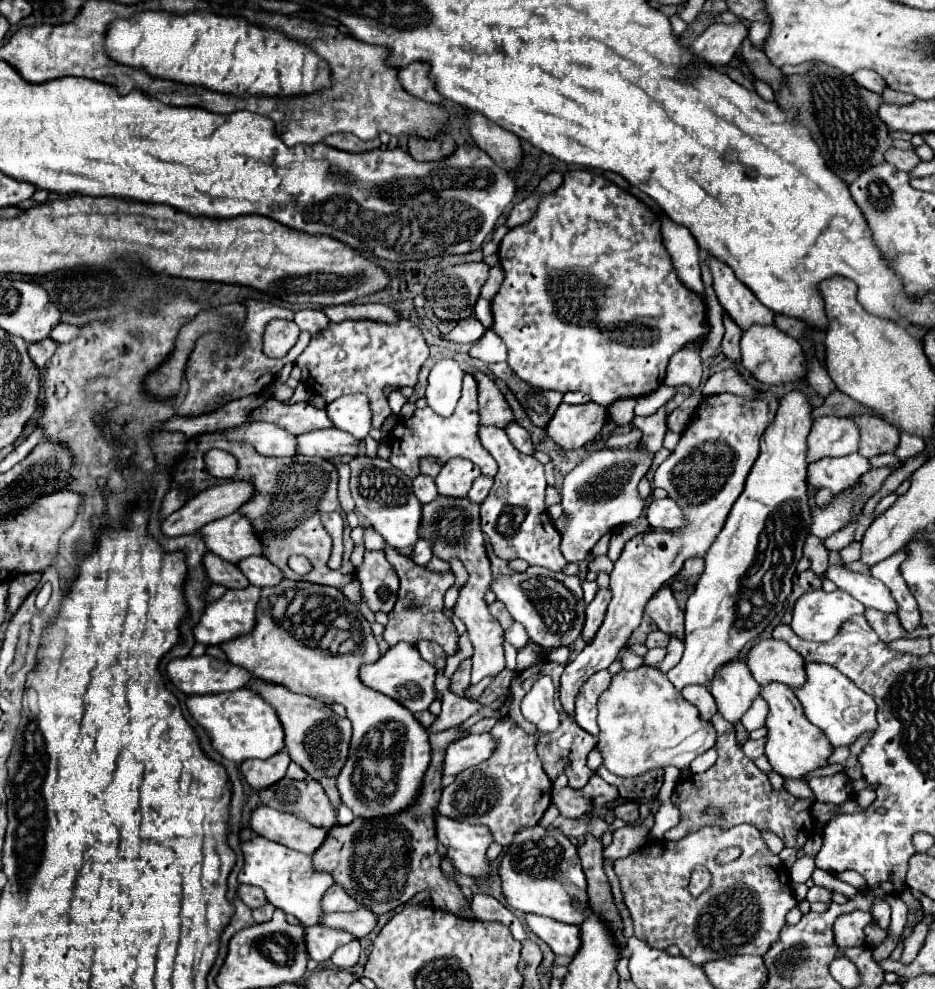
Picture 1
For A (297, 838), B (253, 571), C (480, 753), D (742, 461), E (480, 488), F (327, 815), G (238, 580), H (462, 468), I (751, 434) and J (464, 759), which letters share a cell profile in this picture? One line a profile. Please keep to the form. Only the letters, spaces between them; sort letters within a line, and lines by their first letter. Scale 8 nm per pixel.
A
B
C J
D I
E
F
G
H

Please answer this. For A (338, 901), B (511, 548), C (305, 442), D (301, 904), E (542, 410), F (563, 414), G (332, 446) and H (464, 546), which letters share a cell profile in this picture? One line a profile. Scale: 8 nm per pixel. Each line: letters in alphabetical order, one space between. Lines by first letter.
A
B
C G
D
E
F
H

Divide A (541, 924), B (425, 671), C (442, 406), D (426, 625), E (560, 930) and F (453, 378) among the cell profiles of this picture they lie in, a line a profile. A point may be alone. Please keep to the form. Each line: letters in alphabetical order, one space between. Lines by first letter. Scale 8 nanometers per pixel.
A E
B
C F
D

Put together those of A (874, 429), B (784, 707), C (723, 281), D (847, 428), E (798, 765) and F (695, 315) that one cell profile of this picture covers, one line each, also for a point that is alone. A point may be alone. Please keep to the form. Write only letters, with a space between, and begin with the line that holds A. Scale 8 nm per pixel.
A
B E
C
D
F

